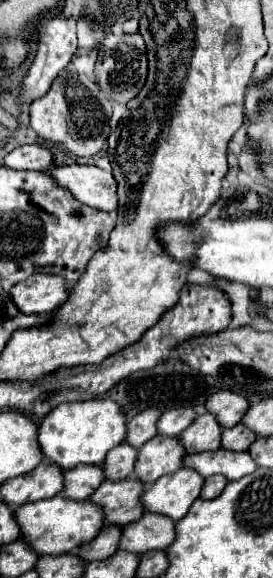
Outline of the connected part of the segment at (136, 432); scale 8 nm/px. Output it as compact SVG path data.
M146 408L144 412L136 414L130 422L128 422L128 438L126 442L132 444L134 448L144 446L150 438L156 436L156 420L162 416L164 410L160 408Z

